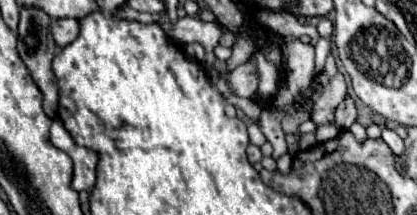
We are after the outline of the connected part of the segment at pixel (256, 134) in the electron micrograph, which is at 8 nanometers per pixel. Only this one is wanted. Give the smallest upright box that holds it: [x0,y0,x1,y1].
[247,123,267,147]

